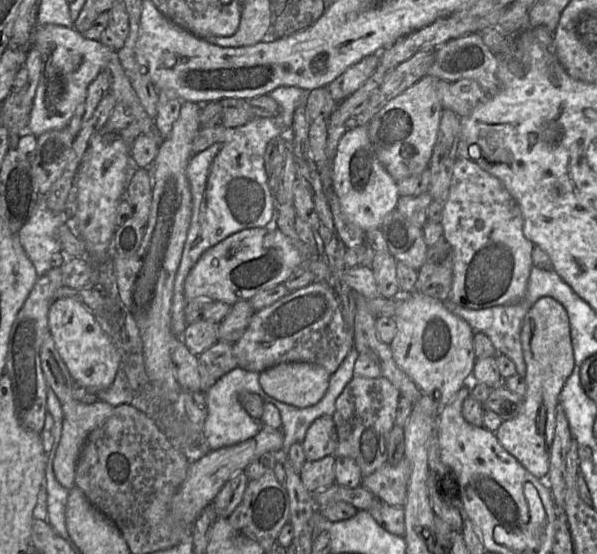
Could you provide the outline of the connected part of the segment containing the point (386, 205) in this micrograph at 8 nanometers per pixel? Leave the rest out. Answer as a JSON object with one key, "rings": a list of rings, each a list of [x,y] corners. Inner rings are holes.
{"rings":[[[367,125],[347,129],[341,137],[333,160],[332,185],[343,213],[364,231],[380,229],[386,215],[396,209],[398,184],[377,159]]]}

